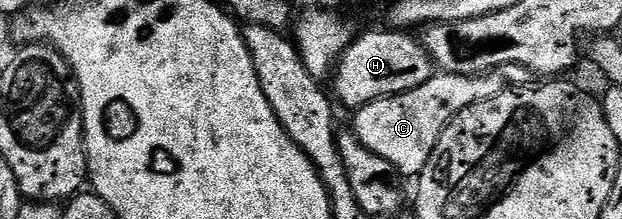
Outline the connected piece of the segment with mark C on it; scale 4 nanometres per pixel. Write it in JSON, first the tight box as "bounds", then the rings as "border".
{"bounds":[354,63,533,177],"border":[[[513,63],[483,75],[436,73],[430,81],[426,81],[426,85],[418,85],[418,89],[410,89],[401,95],[382,97],[359,108],[355,112],[354,133],[362,141],[362,145],[370,149],[370,153],[378,153],[378,157],[390,161],[390,165],[394,165],[401,176],[416,177],[430,161],[440,134],[446,130],[454,116],[470,105],[486,101],[509,88],[531,84],[533,79],[533,72],[527,67]]]}

